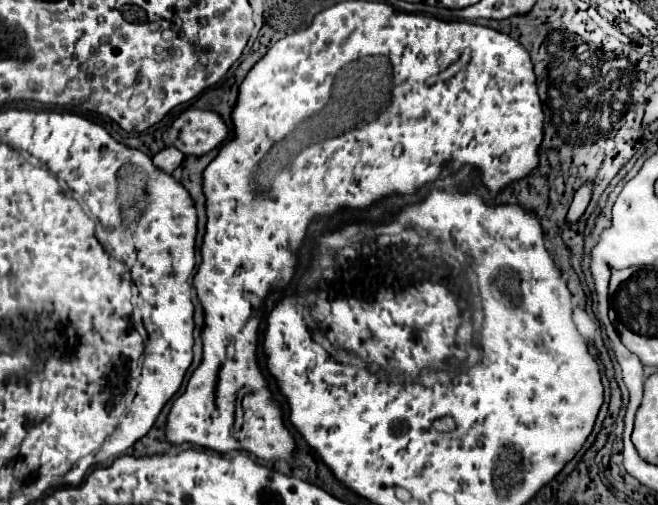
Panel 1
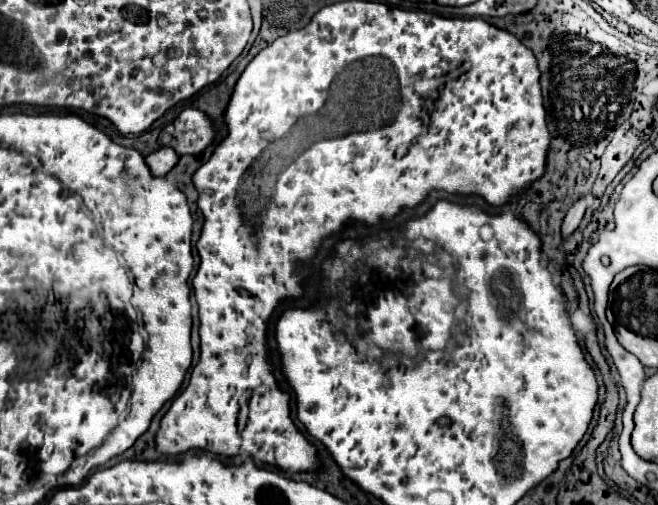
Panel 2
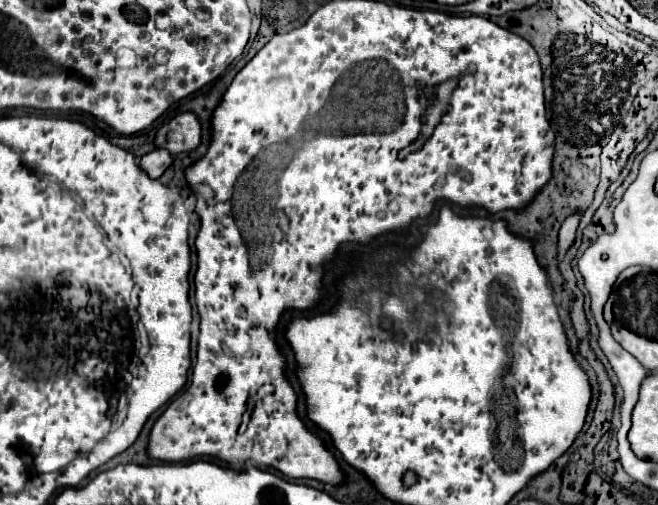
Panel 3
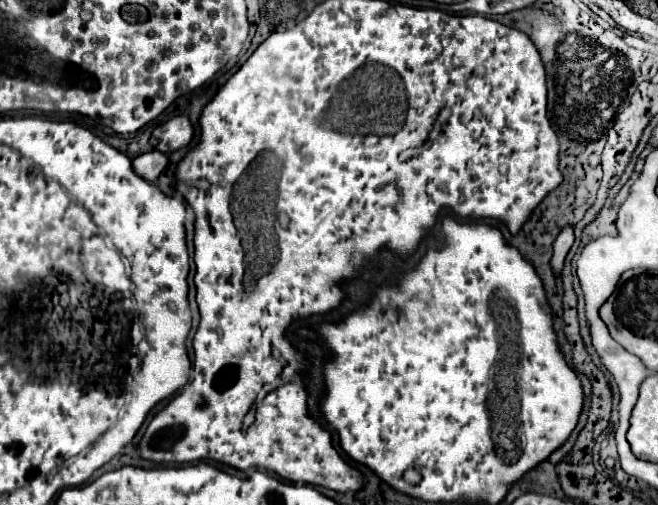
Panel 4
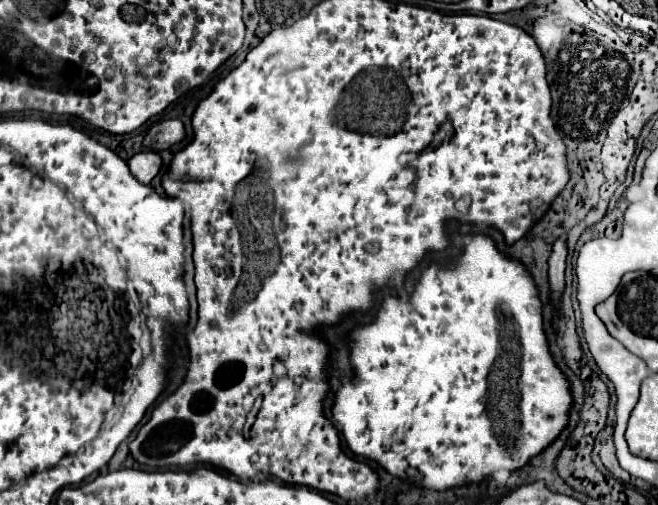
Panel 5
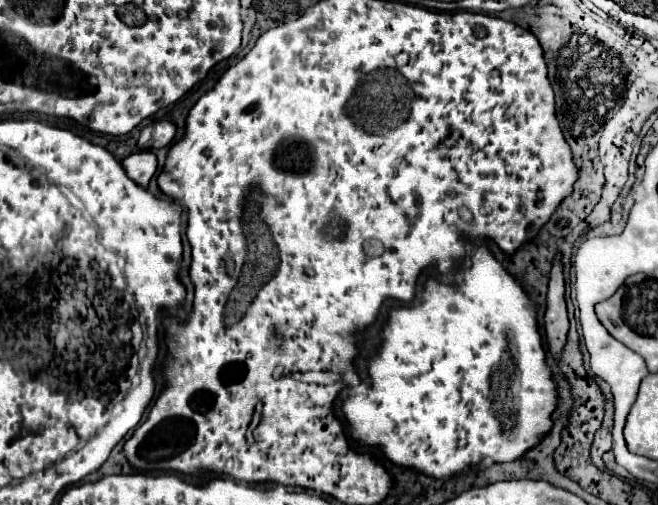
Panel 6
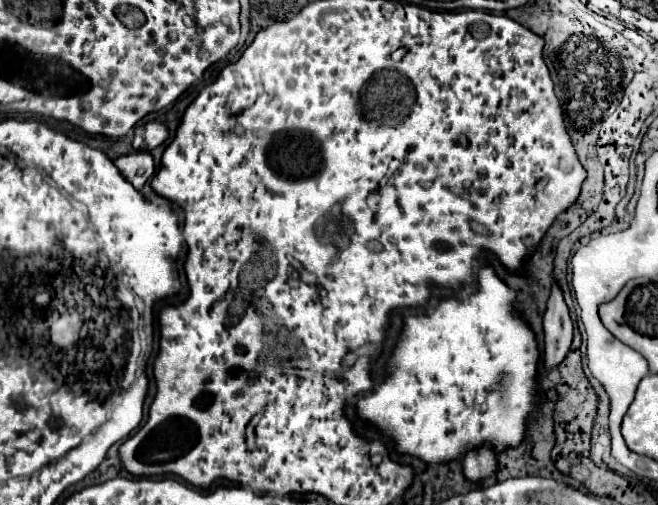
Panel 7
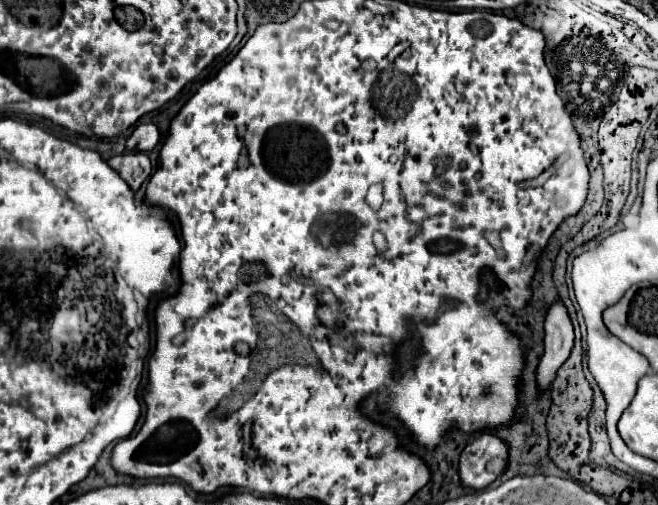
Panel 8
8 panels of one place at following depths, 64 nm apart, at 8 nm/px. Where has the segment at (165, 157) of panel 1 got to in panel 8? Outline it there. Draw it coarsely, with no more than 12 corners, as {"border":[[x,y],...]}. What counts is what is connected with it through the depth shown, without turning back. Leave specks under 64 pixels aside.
{"border":[[146,154],[114,156],[108,160],[132,190],[152,172]]}

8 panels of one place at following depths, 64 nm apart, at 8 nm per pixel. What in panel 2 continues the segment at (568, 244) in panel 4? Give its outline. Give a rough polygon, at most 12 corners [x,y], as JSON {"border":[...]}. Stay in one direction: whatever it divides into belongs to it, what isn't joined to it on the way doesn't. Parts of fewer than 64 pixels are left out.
{"border":[[580,198],[564,218],[562,236],[578,228],[584,212],[586,198]]}

